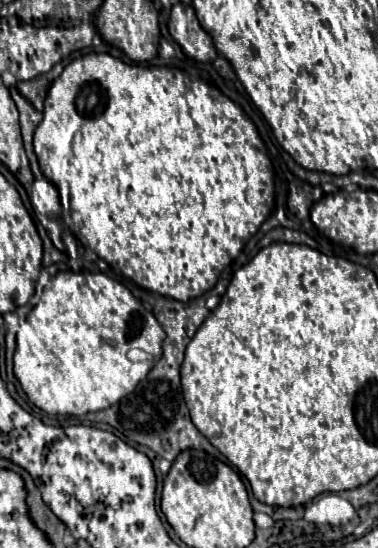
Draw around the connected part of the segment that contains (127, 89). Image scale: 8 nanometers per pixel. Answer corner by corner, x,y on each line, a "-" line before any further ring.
90,53
72,61
52,83
52,93
48,89
44,101
44,119
34,133
34,151
46,179
50,179
58,189
63,217
64,213
69,213
72,217
74,237
82,241
82,245
92,249
98,257
102,257
108,265
120,269
136,285
184,303
188,299
204,295
216,285
220,273
234,261
234,257
238,257
246,241
260,229
260,225
274,209
272,163
254,123
234,101
222,95
216,87
205,81
192,81
176,67
170,69
154,65
128,65
104,53

